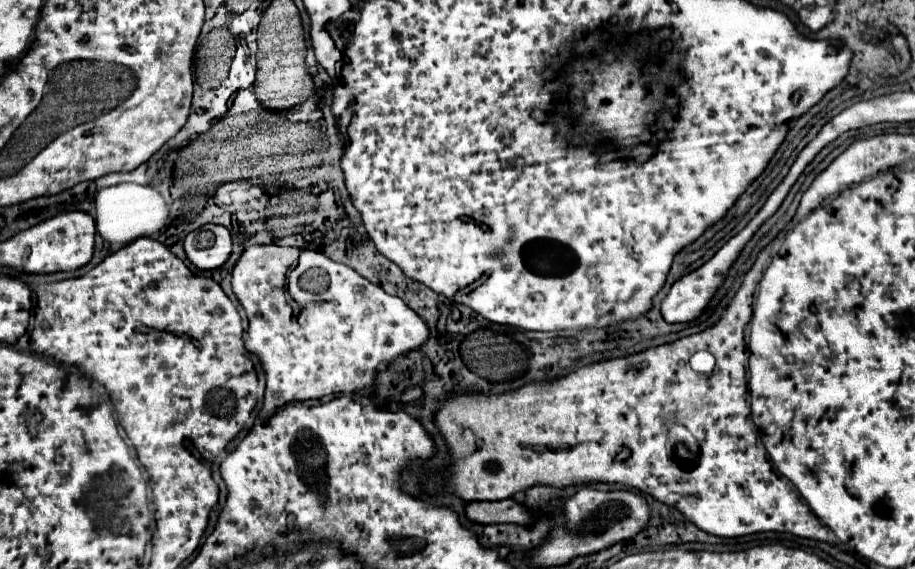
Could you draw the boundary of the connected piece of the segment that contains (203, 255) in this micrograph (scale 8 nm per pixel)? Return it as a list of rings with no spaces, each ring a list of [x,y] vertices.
[[[204,224],[184,238],[184,252],[198,270],[220,268],[232,252],[230,232],[218,224]]]

